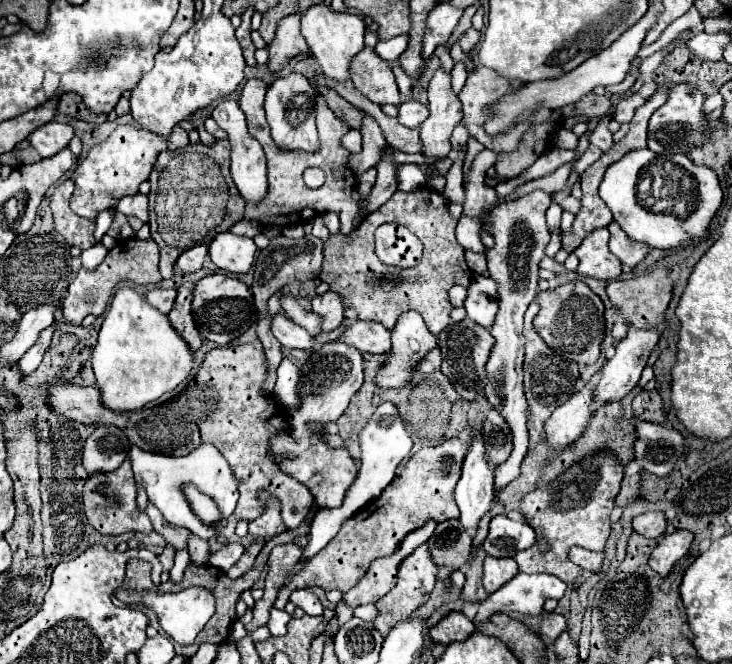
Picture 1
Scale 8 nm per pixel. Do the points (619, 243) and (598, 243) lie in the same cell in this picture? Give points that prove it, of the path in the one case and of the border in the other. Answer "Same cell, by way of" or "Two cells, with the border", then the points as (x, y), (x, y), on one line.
Two cells, with the border (607, 227), (610, 233), (609, 249), (620, 259), (625, 272)

